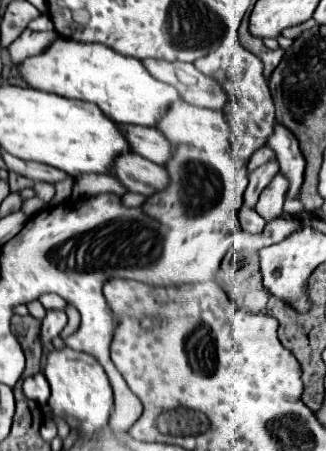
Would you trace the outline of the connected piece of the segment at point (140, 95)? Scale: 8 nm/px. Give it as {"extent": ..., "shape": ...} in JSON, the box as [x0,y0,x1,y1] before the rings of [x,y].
{"extent":[22,39,180,127],"shape":[[[54,39],[42,53],[26,57],[22,63],[22,81],[32,89],[56,93],[70,99],[90,101],[114,123],[134,123],[156,127],[168,103],[180,99],[178,91],[154,79],[138,59],[116,53],[100,43],[74,43],[72,39]]]}

